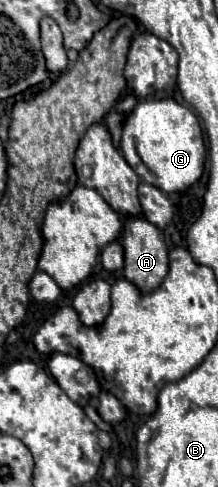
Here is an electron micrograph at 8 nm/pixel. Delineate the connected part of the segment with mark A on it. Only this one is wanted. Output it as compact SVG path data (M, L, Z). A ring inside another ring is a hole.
M128 217L124 221L124 233L122 233L122 247L124 247L124 277L132 281L142 293L148 293L156 289L162 279L168 273L168 249L164 241L164 233L146 221L144 217Z

